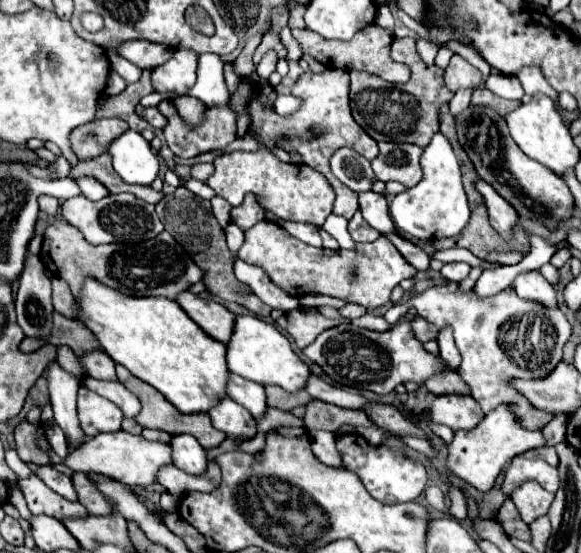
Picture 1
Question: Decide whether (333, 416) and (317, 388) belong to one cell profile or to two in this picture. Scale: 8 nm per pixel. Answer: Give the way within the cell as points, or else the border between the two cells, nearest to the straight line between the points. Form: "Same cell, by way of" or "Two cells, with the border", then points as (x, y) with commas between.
Two cells, with the border (314, 400), (324, 401), (325, 403), (330, 403), (347, 409), (365, 410)

